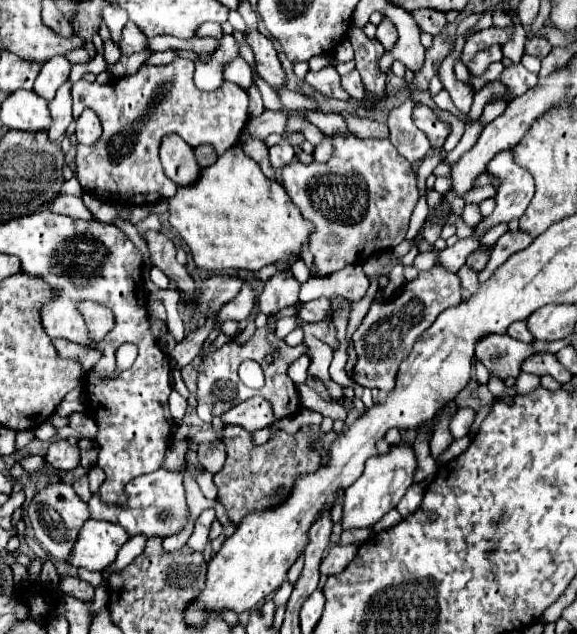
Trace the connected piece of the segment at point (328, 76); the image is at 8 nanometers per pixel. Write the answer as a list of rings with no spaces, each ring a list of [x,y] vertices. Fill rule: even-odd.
[[[328,66],[324,70],[318,72],[309,71],[304,80],[316,88],[318,92],[330,96],[330,98],[338,98],[338,100],[350,100],[350,96],[346,94],[346,90],[340,86],[340,74],[336,72],[334,66]]]

